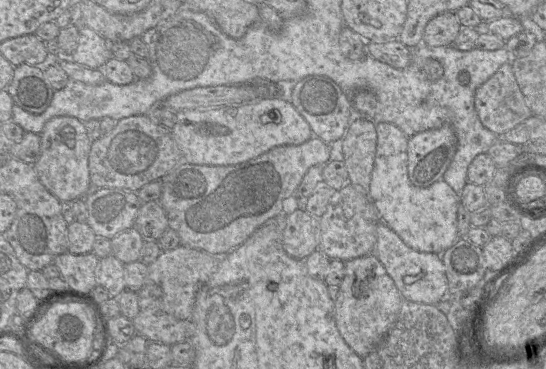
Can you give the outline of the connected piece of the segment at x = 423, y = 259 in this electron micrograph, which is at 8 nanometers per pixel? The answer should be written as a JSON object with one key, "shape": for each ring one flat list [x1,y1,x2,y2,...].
{"shape":[[383,221,377,226,377,243,373,254,385,267,405,300,436,305,448,292,448,280,441,254,413,250]]}

